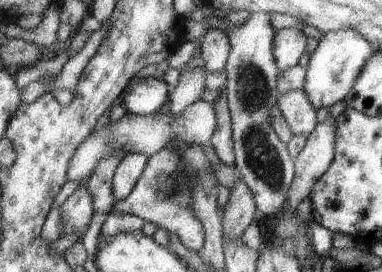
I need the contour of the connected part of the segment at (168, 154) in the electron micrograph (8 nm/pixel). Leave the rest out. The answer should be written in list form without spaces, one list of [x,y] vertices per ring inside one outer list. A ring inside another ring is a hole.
[[[181,143],[177,146],[169,144],[163,150],[149,156],[145,171],[137,180],[133,191],[123,200],[118,200],[109,210],[109,214],[129,214],[138,216],[145,223],[153,223],[157,228],[162,228],[177,234],[185,248],[200,251],[205,243],[203,226],[192,208],[193,187],[197,185],[201,174],[212,170],[208,155],[203,145]]]

